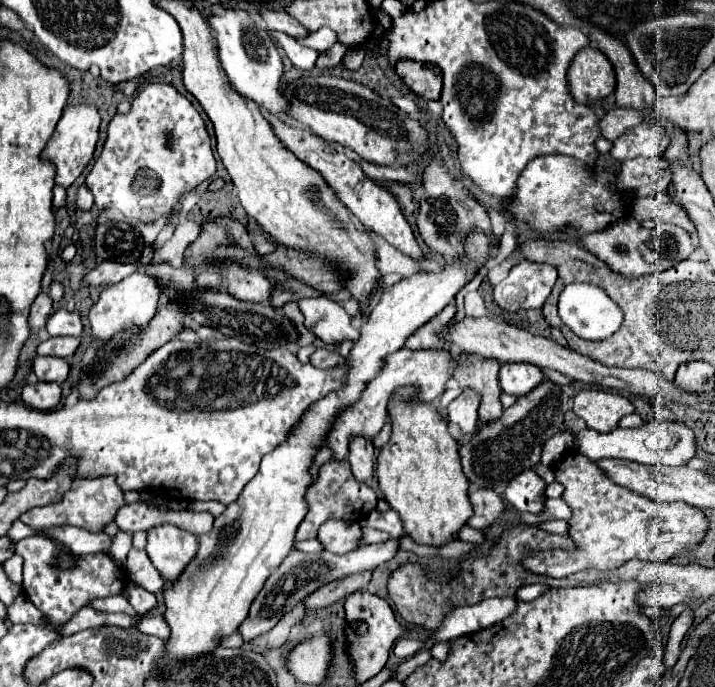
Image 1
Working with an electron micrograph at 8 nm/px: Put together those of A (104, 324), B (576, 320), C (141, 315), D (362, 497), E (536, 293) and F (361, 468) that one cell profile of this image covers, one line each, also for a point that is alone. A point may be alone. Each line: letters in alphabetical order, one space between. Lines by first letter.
A C
B
D
E
F

